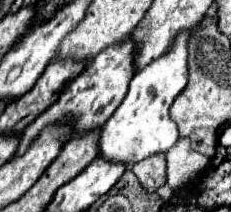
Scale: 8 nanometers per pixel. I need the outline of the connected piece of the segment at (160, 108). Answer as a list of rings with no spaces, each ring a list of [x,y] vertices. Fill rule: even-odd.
[[[201,23],[193,25],[193,29],[185,29],[177,33],[177,37],[173,39],[173,45],[169,47],[169,53],[161,55],[157,61],[151,61],[143,71],[135,73],[129,85],[127,97],[101,129],[101,139],[99,139],[101,157],[133,165],[149,155],[165,153],[169,147],[177,143],[179,133],[175,123],[169,119],[169,107],[187,85],[187,43],[189,43],[189,37],[199,27]],[[131,111],[145,111],[141,119],[137,119],[137,125],[131,125]]]

